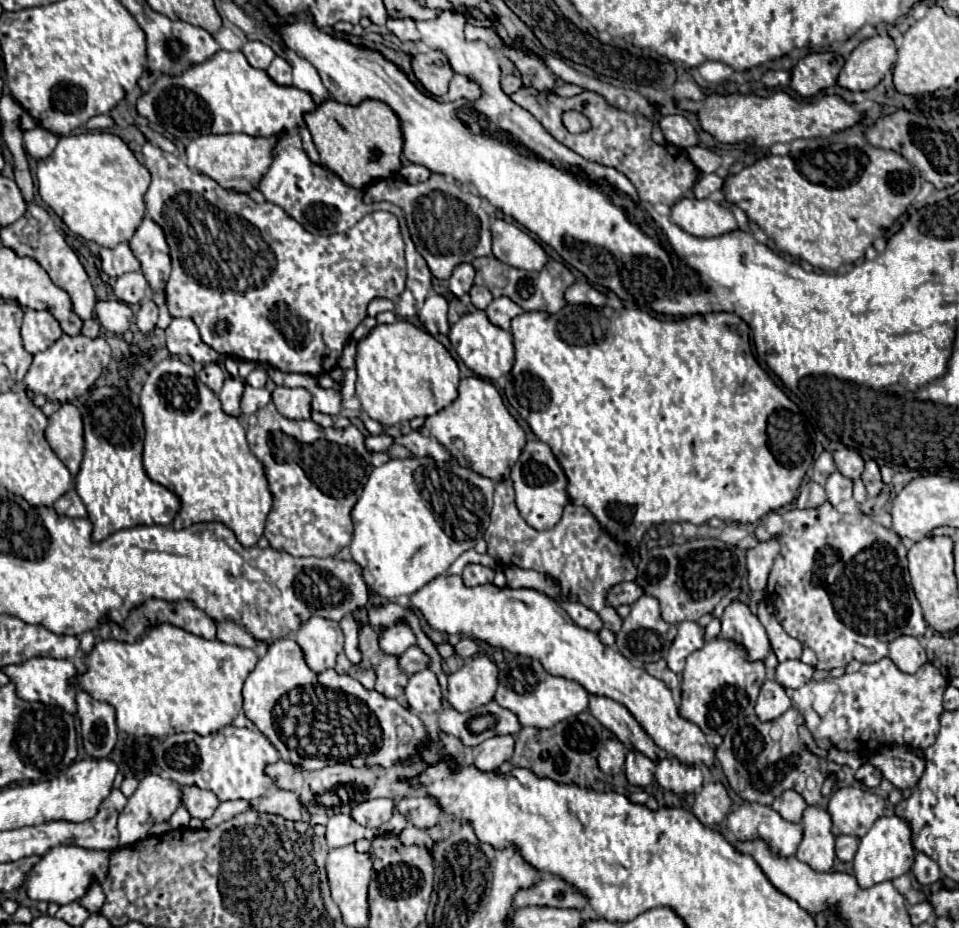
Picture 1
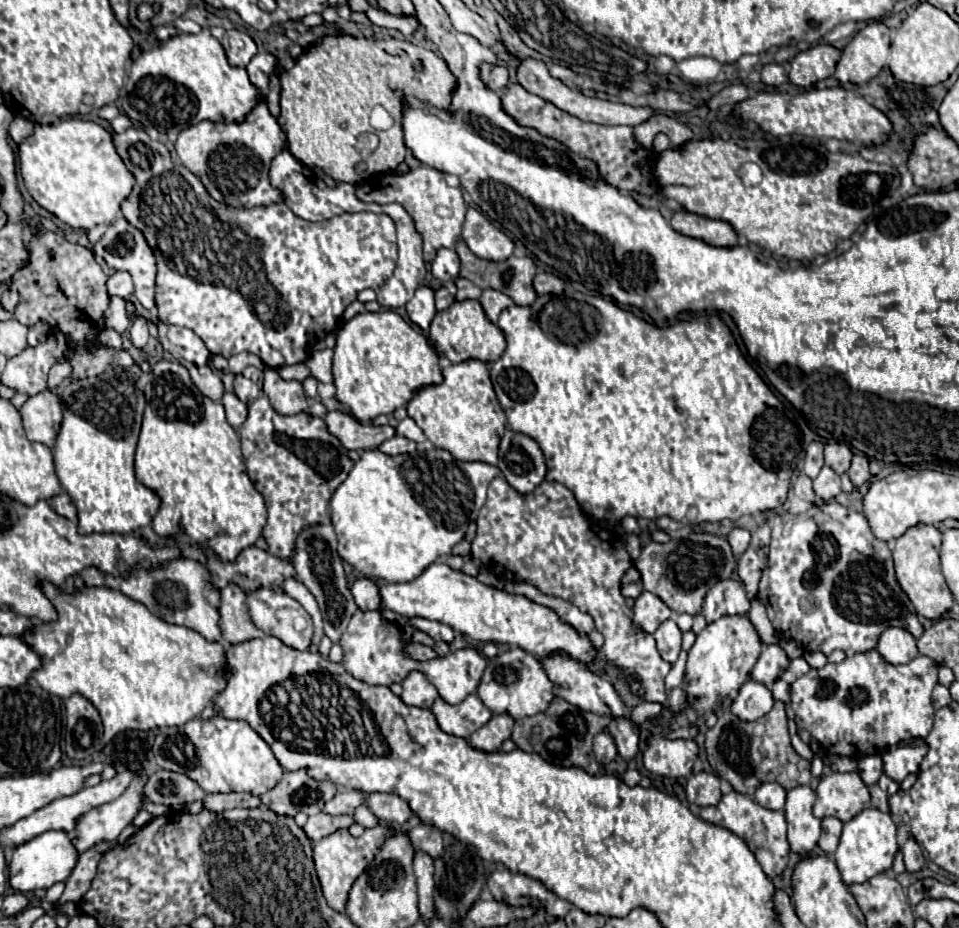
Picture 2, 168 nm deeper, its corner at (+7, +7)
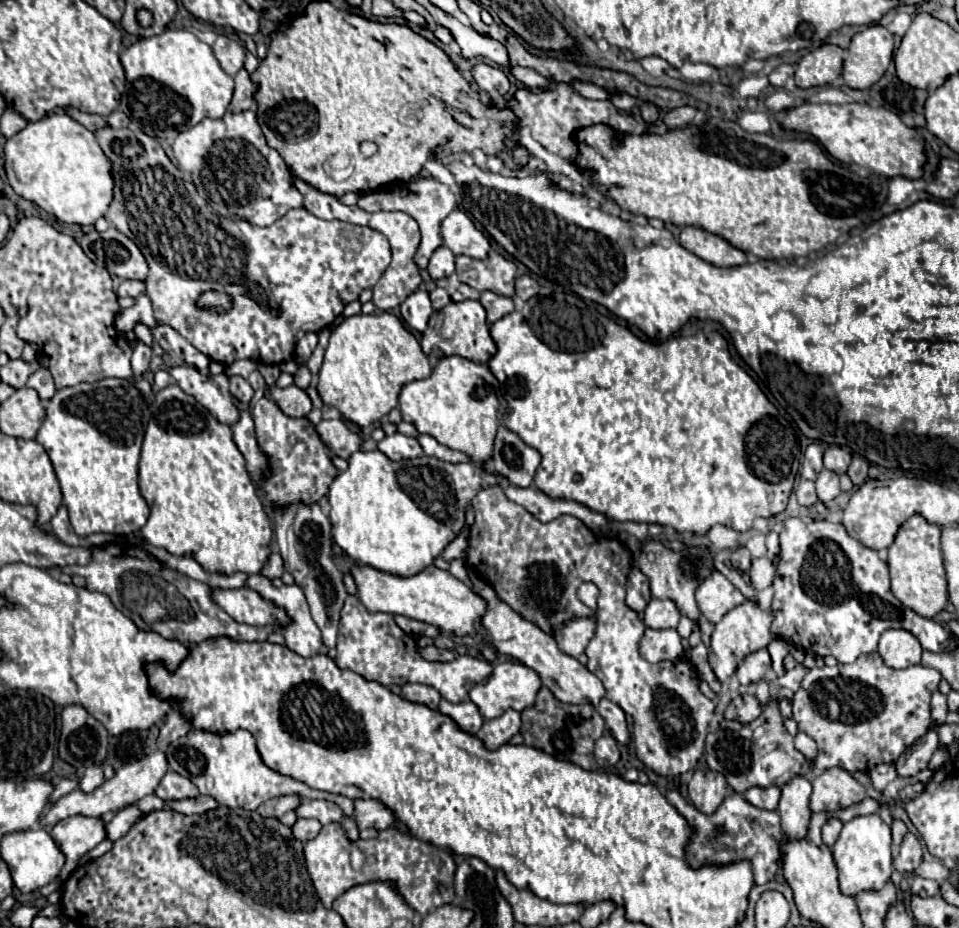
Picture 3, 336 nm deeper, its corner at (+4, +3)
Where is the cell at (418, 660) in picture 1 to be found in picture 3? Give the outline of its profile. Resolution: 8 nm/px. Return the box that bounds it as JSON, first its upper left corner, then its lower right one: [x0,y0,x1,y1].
[419,647,455,661]

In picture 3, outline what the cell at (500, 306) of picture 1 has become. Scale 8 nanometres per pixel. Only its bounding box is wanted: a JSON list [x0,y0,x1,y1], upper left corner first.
[479,291,515,325]

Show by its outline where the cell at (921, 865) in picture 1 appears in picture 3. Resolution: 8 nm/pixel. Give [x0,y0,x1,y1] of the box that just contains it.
[893,833,923,873]

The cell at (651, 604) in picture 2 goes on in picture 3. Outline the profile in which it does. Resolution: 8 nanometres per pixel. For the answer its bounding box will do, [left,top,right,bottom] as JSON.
[643,599,681,629]

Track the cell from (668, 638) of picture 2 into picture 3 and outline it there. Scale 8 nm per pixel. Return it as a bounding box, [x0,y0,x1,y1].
[639,629,683,663]

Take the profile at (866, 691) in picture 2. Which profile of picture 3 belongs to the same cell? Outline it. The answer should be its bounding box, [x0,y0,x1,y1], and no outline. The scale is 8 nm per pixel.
[793,653,941,773]

